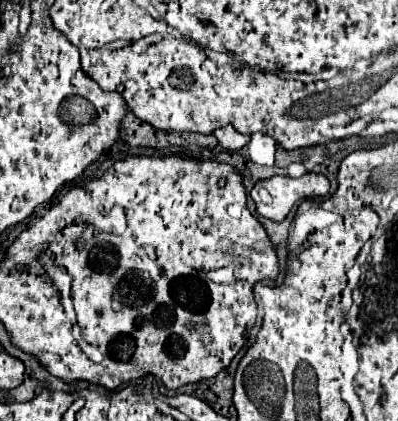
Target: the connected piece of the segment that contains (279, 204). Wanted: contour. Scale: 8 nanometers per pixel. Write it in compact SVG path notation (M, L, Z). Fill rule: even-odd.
M307 173L303 177L271 177L255 183L251 197L255 201L257 213L265 219L281 223L293 205L303 199L325 197L329 193L329 181L325 175Z

